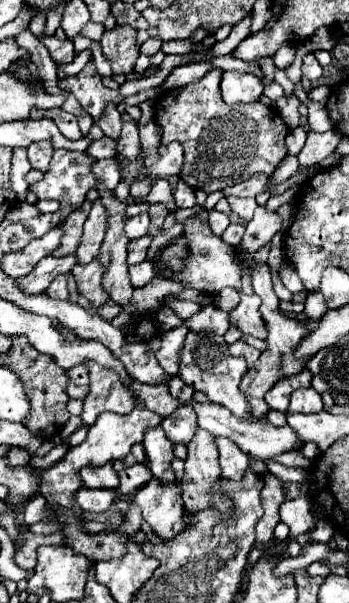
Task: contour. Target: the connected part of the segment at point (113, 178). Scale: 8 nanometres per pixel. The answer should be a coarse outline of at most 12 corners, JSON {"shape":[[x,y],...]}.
{"shape":[[114,158],[97,160],[92,169],[108,190],[121,180]]}

